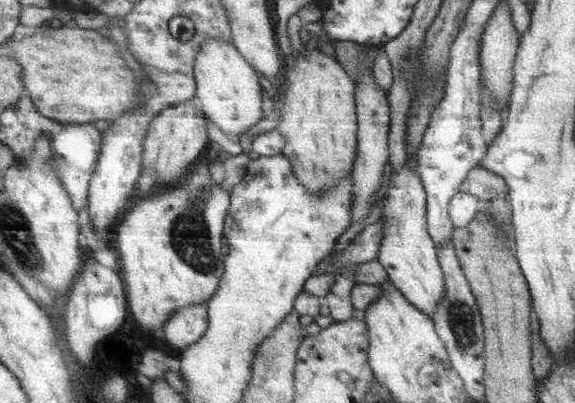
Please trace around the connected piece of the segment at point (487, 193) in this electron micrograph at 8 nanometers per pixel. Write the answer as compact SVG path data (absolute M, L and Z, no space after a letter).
M475 166L466 177L460 191L466 194L474 195L479 201L487 201L493 197L508 197L507 182L496 173L481 167Z

